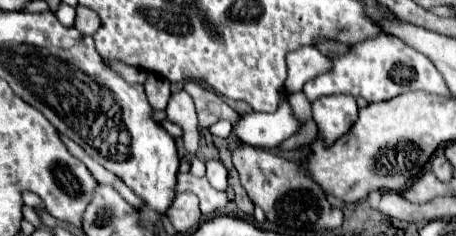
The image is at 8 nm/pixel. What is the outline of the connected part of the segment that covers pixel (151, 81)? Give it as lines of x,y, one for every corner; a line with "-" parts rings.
148,73
146,75
146,95
148,95
148,103
154,109
166,109
168,99
170,99
170,81
166,81
166,77
158,77
156,73

